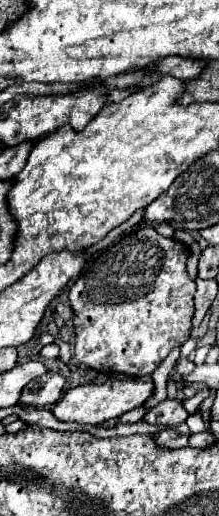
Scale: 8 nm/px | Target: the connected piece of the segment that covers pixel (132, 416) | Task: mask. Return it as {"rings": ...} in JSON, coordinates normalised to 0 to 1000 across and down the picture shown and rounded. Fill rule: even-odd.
{"rings":[[[644,785],[644,789],[616,789],[616,793],[580,797],[580,804],[553,804],[543,816],[553,816],[553,820],[626,820],[626,816],[653,812],[662,800],[671,800],[671,793]]]}

